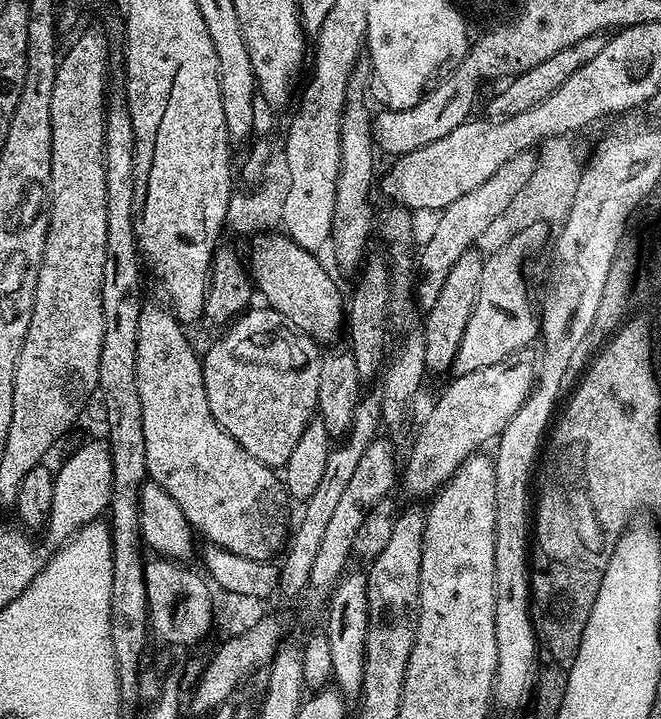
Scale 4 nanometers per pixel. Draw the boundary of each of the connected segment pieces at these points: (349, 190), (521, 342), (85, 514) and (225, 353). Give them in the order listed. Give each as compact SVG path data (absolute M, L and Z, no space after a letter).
M361 58L356 61L356 69L352 72L352 77L348 83L348 97L346 98L346 106L344 107L344 113L342 114L342 122L340 123L340 173L338 174L338 186L336 187L336 201L334 202L334 218L332 219L332 239L330 241L330 249L336 255L336 264L344 272L355 273L357 269L363 265L366 259L366 253L368 248L368 235L372 232L372 204L368 201L368 194L371 188L374 188L374 180L372 184L372 175L376 172L376 156L378 157L378 150L372 143L372 118L374 115L373 109L368 109L368 104L364 101L364 87L367 86L369 80L370 84L370 65L367 59Z
M536 224L527 226L526 230L521 233L514 234L507 242L506 246L502 246L497 253L489 255L485 259L482 266L482 282L478 282L478 298L474 310L470 314L470 322L466 322L466 334L462 334L462 342L458 346L458 354L454 358L450 369L453 377L462 374L470 374L470 370L482 370L482 366L494 366L494 362L502 362L502 358L507 356L515 356L524 347L536 340L538 336L538 316L534 311L533 301L530 299L530 284L526 279L526 268L524 272L524 259L531 252L536 252L544 243L549 243L550 234L548 236L549 225Z
M103 439L88 440L54 472L54 498L50 502L46 533L52 546L68 543L79 528L99 521L112 502L112 455Z
M249 307L227 325L228 332L220 336L202 352L204 389L210 414L244 450L258 462L273 470L283 469L294 454L294 446L302 438L306 426L317 415L318 378L322 374L320 357L322 348L302 330L295 328L282 314L270 307Z

